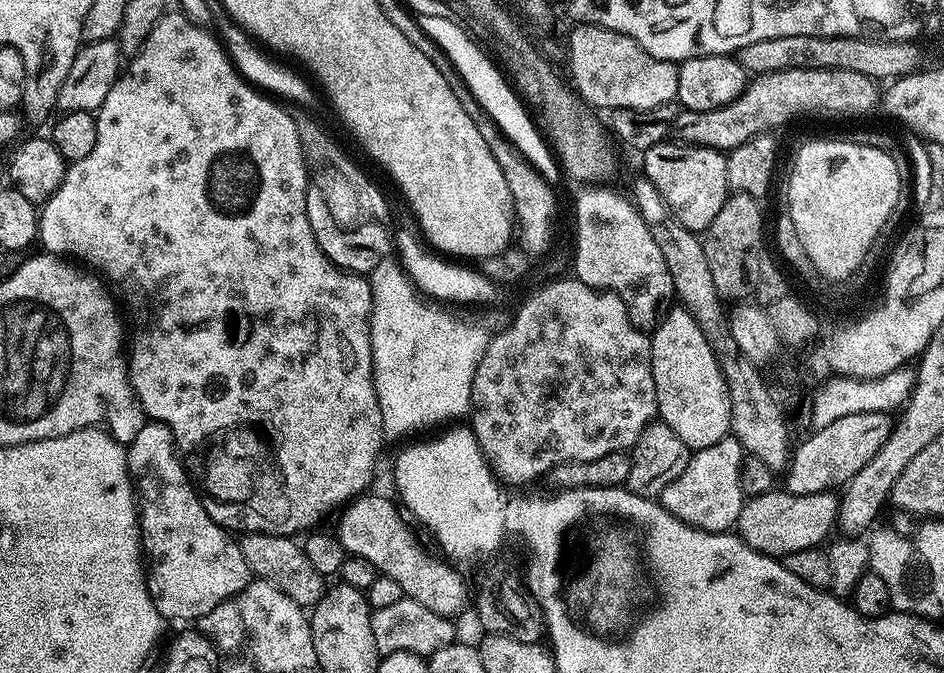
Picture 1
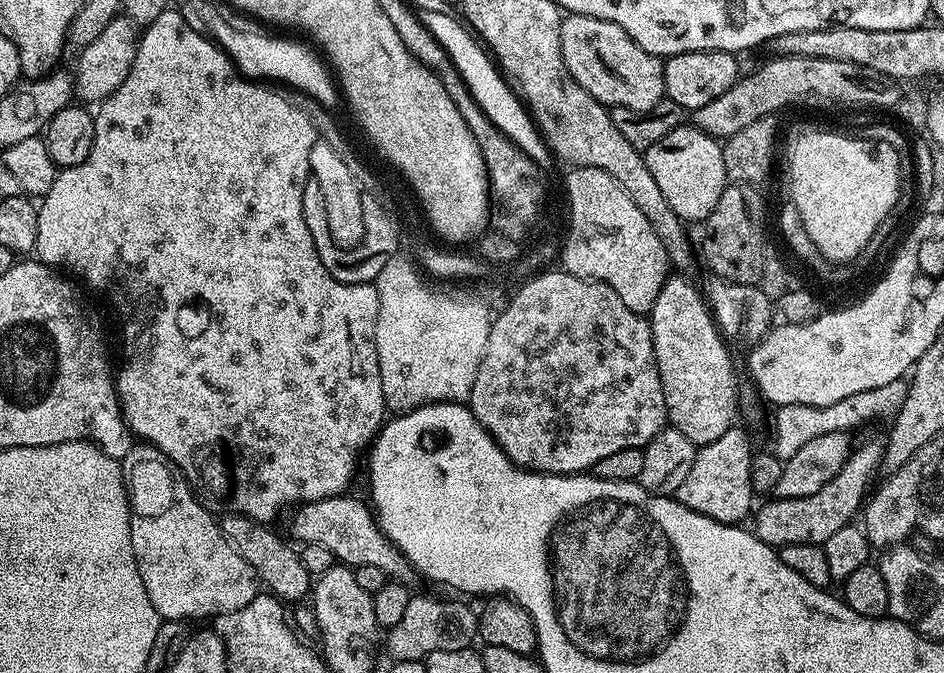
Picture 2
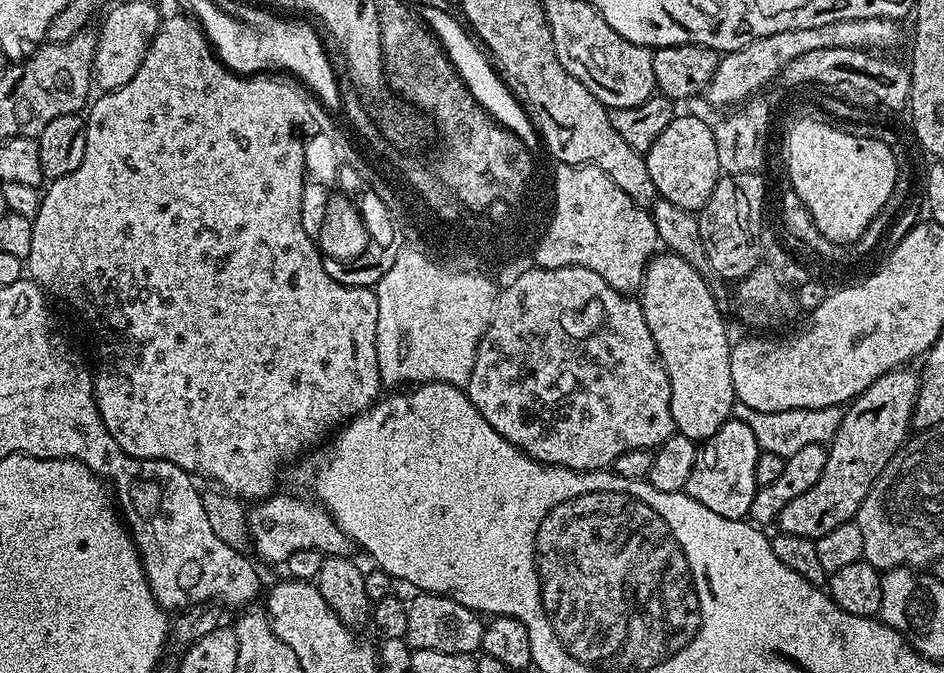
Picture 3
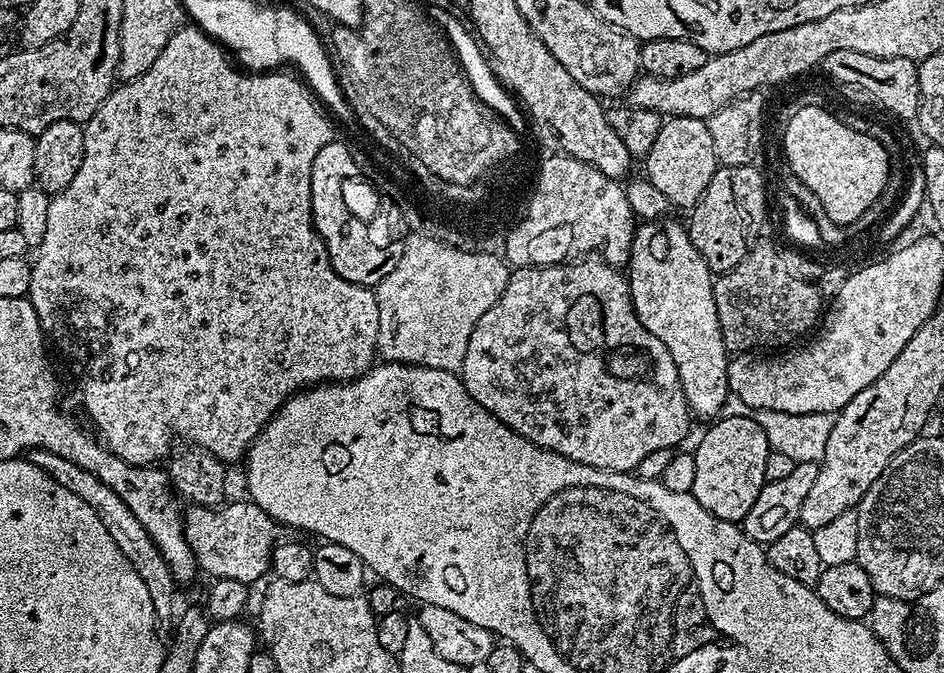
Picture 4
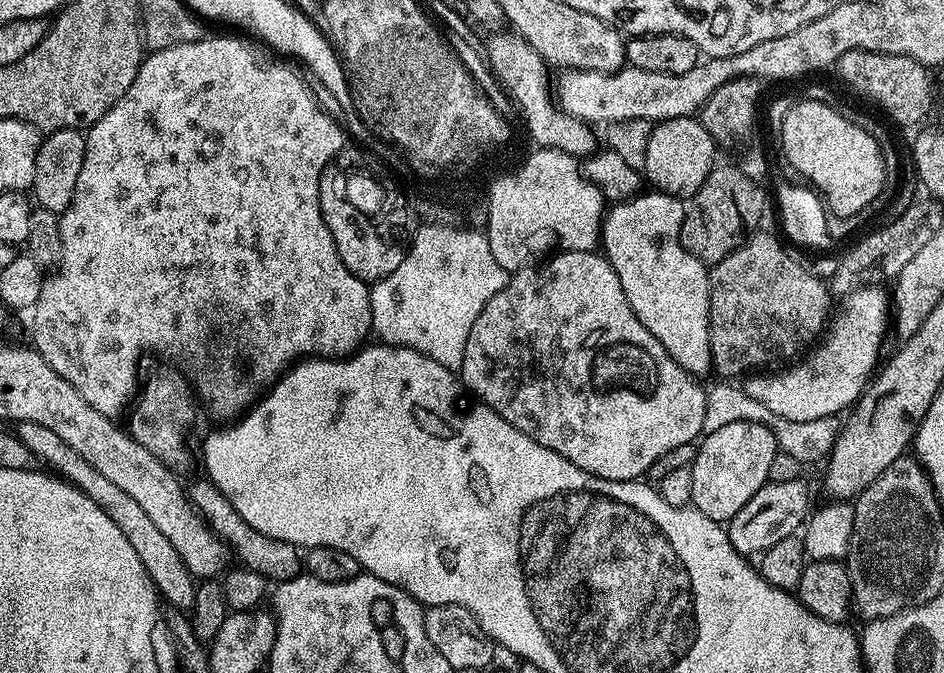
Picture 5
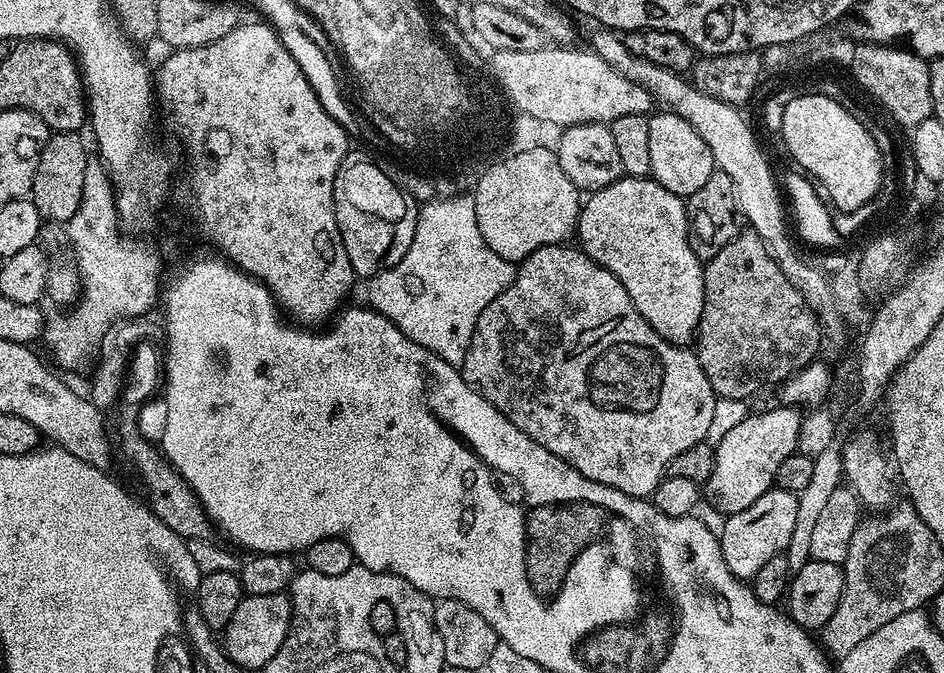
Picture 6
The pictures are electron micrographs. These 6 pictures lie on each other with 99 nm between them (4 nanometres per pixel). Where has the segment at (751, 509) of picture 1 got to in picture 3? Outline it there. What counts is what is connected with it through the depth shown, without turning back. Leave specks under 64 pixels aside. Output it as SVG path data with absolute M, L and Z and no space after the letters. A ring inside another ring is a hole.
M901 366L895 372L882 374L865 392L860 393L843 409L844 417L838 426L836 436L827 445L826 466L822 470L820 480L806 490L806 494L798 494L790 502L782 506L778 517L780 532L798 534L802 538L821 540L830 530L838 526L855 521L856 511L862 506L866 494L870 494L870 486L874 486L882 470L892 461L892 456L898 449L904 447L912 428L912 408L916 404L916 395L920 389L920 377L914 371L907 372L907 367Z

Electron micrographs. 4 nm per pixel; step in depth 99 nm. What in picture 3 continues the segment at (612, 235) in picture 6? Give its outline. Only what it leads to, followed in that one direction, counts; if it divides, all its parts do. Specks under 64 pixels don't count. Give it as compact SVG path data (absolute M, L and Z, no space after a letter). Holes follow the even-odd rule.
M664 250L652 257L644 282L638 289L646 326L650 326L654 346L658 346L658 354L670 382L670 414L676 423L676 432L697 442L710 439L728 421L733 415L733 404L737 401L734 382L730 378L732 344L728 340L724 316L708 289L708 283L698 270L694 270L694 266L690 266L690 262L686 262L686 258Z

